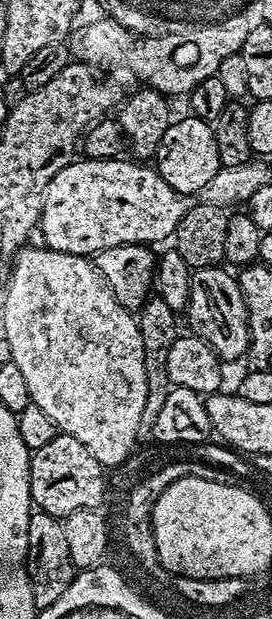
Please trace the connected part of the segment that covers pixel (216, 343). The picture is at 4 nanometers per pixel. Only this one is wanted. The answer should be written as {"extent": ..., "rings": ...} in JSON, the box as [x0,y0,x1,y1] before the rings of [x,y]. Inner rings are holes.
{"extent":[185,266,251,363],"rings":[[[206,266],[204,270],[192,273],[185,317],[191,325],[190,333],[200,338],[220,360],[227,363],[235,362],[246,355],[251,333],[239,279],[234,273],[230,274],[230,269],[223,269],[219,266]]]}

